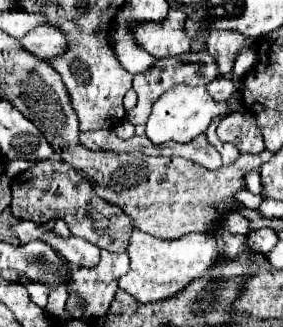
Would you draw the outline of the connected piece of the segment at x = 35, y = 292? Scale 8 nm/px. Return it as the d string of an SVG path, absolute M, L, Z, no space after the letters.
M19 277L19 281L27 287L31 301L37 303L39 307L45 307L45 303L47 303L47 289L39 281L29 281L29 279L25 281L25 277Z

